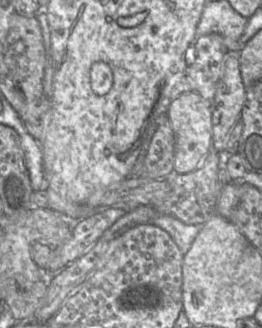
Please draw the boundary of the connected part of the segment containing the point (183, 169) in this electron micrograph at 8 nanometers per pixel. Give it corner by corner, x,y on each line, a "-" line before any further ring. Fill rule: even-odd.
196,91
181,94
168,106
168,117
175,134
174,171
186,174
196,170
212,150
212,102

